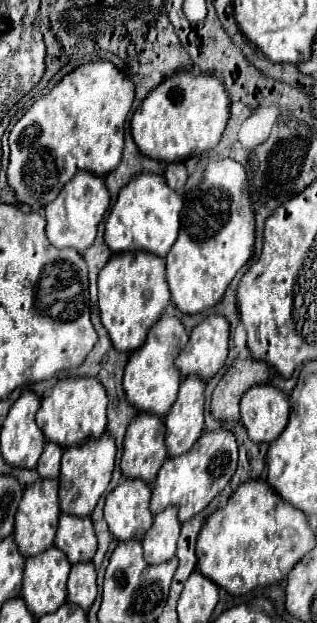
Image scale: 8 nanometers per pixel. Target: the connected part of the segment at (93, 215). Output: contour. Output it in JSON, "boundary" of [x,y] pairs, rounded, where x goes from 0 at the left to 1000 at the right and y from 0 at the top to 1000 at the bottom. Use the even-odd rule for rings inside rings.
{"boundary":[[[246,276],[189,308],[189,315],[145,331],[145,372],[151,385],[177,398],[233,398],[240,404],[265,404],[290,395],[303,382],[309,360],[322,356],[334,337],[347,334],[347,308],[315,283],[290,283],[290,276]]]}

